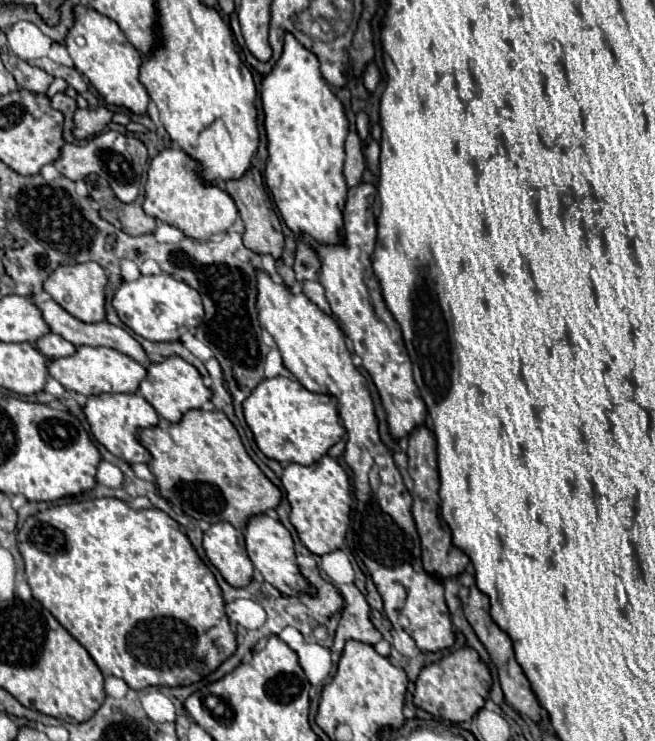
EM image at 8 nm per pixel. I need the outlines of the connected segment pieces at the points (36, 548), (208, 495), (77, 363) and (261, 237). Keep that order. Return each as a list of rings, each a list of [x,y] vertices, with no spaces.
[[[94,498],[94,500],[86,500],[86,502],[52,506],[44,512],[30,516],[18,530],[16,538],[18,538],[18,550],[26,564],[26,580],[30,584],[32,596],[88,650],[88,654],[92,656],[92,660],[96,662],[96,666],[100,668],[100,672],[104,676],[110,674],[110,676],[122,678],[132,690],[142,690],[146,686],[188,686],[188,684],[194,684],[194,682],[202,680],[204,676],[208,676],[228,656],[234,654],[236,638],[234,638],[230,622],[226,620],[226,614],[224,614],[222,590],[220,590],[214,574],[210,572],[210,568],[200,560],[200,556],[192,548],[186,534],[182,534],[178,522],[172,520],[166,512],[162,512],[158,508],[136,510],[118,498]]]
[[[188,410],[180,422],[158,424],[146,428],[144,434],[158,446],[158,450],[148,450],[152,456],[148,468],[156,476],[158,494],[170,500],[170,504],[180,506],[186,516],[208,522],[226,520],[234,528],[244,528],[250,516],[278,506],[280,490],[248,456],[224,412]]]
[[[78,346],[72,356],[50,360],[48,372],[64,388],[84,396],[102,394],[102,392],[136,392],[138,384],[146,376],[146,368],[136,360],[132,360],[130,356],[112,348],[92,348],[92,346]]]
[[[250,168],[250,172],[246,172],[246,176],[242,180],[230,180],[230,184],[224,184],[224,190],[230,194],[230,198],[234,200],[240,218],[244,220],[246,232],[244,232],[244,244],[246,248],[250,248],[256,254],[270,254],[276,260],[282,258],[282,250],[284,250],[284,234],[282,234],[282,226],[280,220],[274,212],[274,206],[268,198],[268,192],[264,188],[262,182],[262,174],[256,168]]]

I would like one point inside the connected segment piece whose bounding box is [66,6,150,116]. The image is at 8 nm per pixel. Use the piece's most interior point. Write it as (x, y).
(102, 53)

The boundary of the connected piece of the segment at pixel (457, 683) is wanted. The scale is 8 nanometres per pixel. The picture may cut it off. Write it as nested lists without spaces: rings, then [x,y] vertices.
[[[462,648],[454,652],[452,660],[444,660],[444,668],[430,664],[422,668],[416,680],[414,704],[426,710],[432,716],[450,720],[450,722],[468,722],[484,706],[488,690],[492,686],[492,676],[488,668],[478,660],[478,652],[472,648]]]

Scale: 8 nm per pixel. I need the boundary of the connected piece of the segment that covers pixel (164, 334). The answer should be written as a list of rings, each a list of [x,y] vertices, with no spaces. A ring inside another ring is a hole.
[[[168,274],[158,276],[140,276],[132,282],[122,282],[112,296],[112,306],[118,318],[132,328],[138,336],[154,342],[176,342],[188,330],[194,330],[202,316],[202,300],[194,288],[186,282],[174,280]]]

